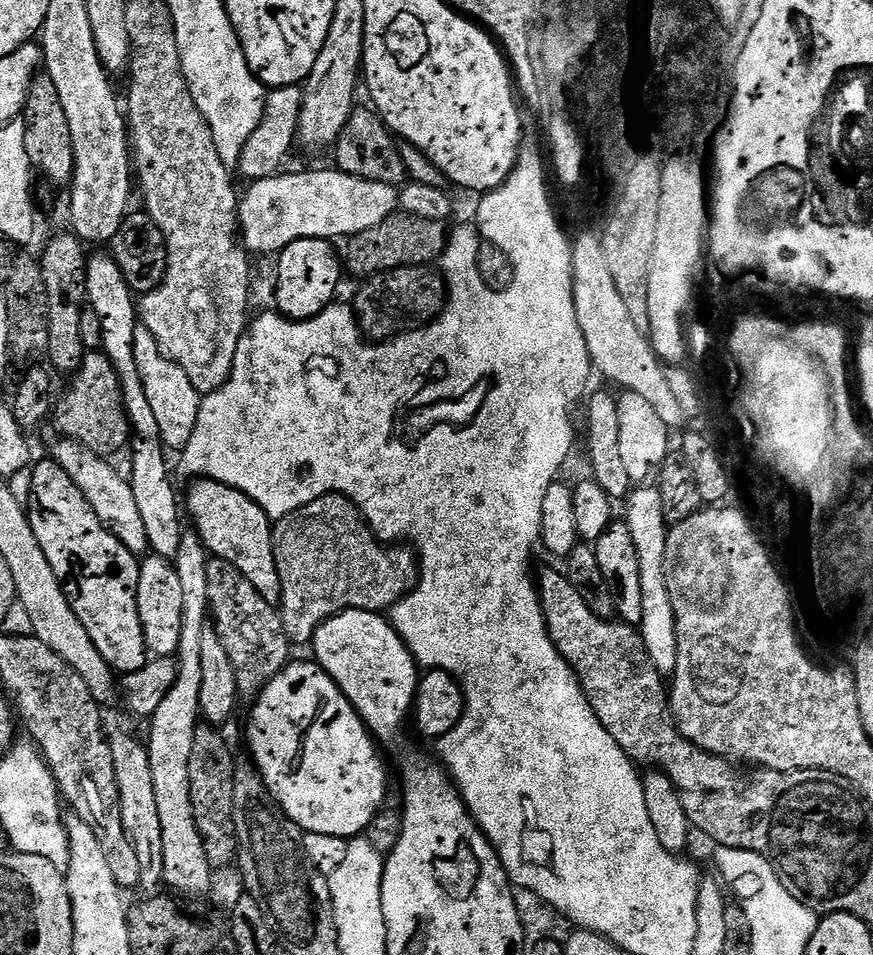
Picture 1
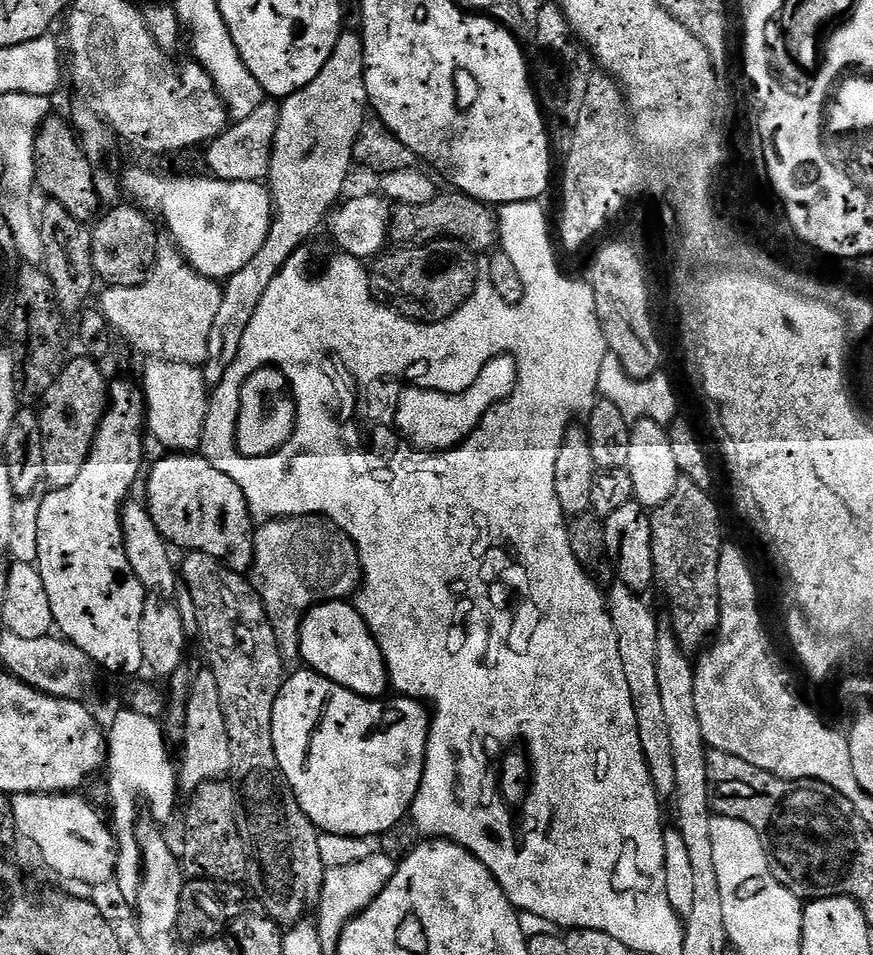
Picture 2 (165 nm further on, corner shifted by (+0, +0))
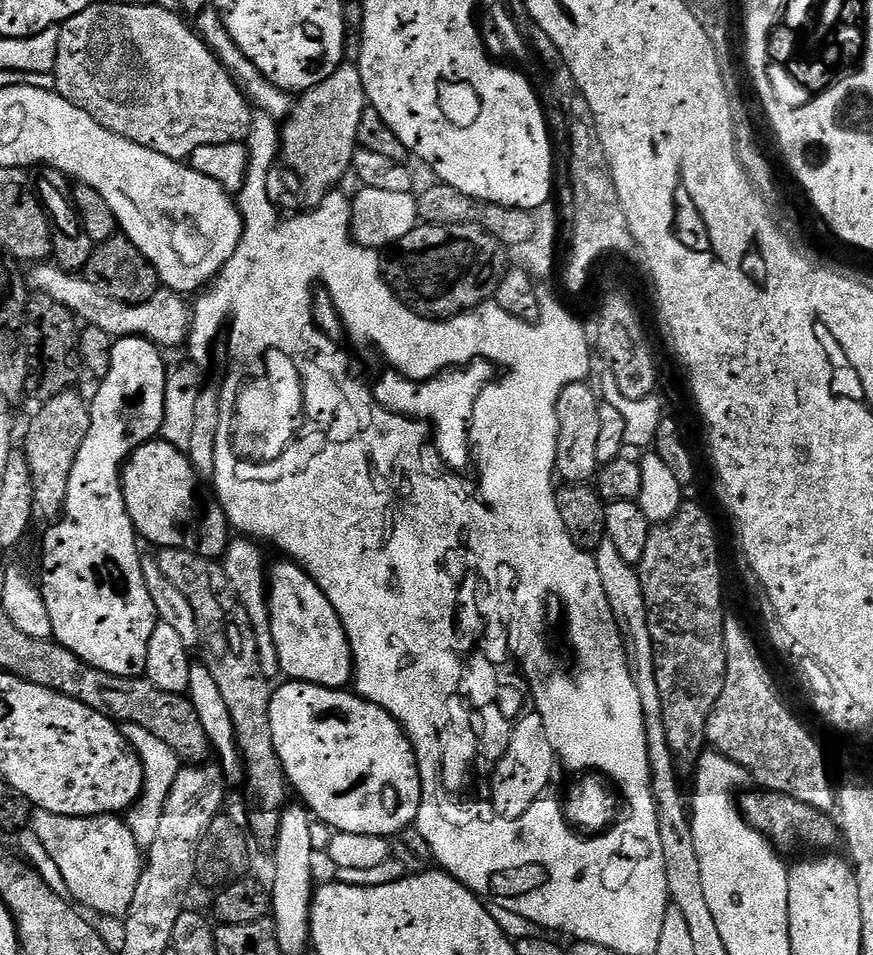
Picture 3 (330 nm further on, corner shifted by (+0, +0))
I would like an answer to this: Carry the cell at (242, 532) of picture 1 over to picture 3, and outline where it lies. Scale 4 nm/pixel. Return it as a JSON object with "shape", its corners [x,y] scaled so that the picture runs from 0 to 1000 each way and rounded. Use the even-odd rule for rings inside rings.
{"shape":[[[186,459],[172,461],[152,471],[137,499],[144,534],[162,566],[171,565],[183,576],[207,574],[251,587],[262,572],[263,550],[246,518],[229,515],[220,519],[225,506],[227,499],[214,476]]]}

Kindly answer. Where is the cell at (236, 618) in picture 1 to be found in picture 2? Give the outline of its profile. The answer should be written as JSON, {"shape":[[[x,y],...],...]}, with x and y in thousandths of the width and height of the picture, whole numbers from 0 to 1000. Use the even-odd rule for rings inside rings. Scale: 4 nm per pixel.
{"shape":[[[215,578],[211,587],[205,587],[204,603],[205,606],[218,618],[218,623],[222,628],[222,636],[227,643],[227,655],[229,664],[227,674],[234,677],[234,683],[238,686],[236,691],[237,698],[242,699],[245,710],[250,710],[250,724],[254,730],[254,748],[259,748],[259,769],[263,769],[263,798],[266,799],[266,807],[263,809],[263,820],[270,829],[273,865],[275,866],[275,874],[284,882],[284,891],[286,899],[284,903],[284,920],[283,925],[289,926],[289,930],[293,933],[297,950],[307,956],[308,961],[315,968],[322,970],[333,970],[345,966],[349,962],[348,959],[359,954],[367,946],[367,937],[369,936],[369,924],[373,910],[369,907],[369,897],[364,894],[364,877],[367,871],[355,861],[355,857],[346,848],[346,844],[341,844],[339,832],[334,829],[334,824],[328,819],[328,815],[323,810],[323,806],[318,802],[318,790],[314,790],[314,735],[318,731],[321,720],[328,711],[328,696],[325,690],[321,688],[318,681],[318,672],[315,670],[314,658],[310,655],[306,647],[306,641],[301,637],[301,630],[298,628],[293,617],[276,600],[263,597],[258,591],[252,590],[241,580],[235,578]]]}

